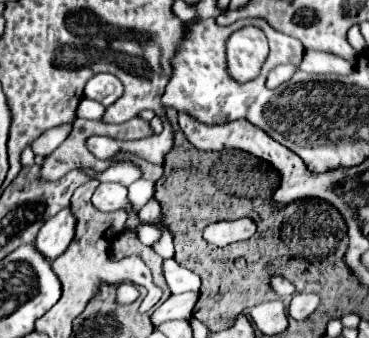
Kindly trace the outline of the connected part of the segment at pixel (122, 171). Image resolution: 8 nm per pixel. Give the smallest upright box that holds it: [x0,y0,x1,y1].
[78,162,140,186]

